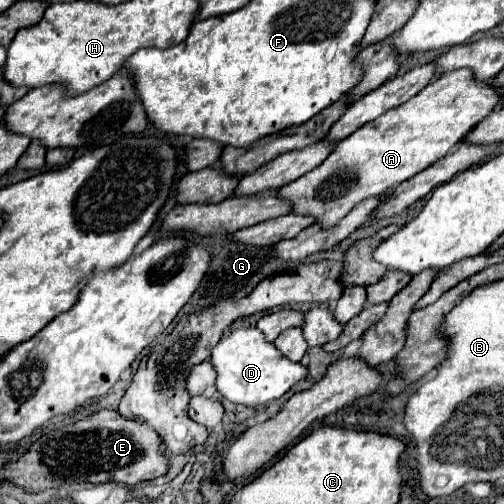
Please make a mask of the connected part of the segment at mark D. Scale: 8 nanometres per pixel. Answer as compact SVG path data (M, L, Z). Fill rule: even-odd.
M240 328L240 330L230 332L226 340L218 342L210 350L210 358L212 358L212 366L218 372L216 390L226 400L236 402L236 404L244 404L244 406L262 406L266 402L272 402L272 400L280 398L282 394L286 394L296 382L300 382L300 380L304 380L308 376L308 368L302 362L292 362L284 354L280 354L280 350L272 342L268 342L258 328Z

